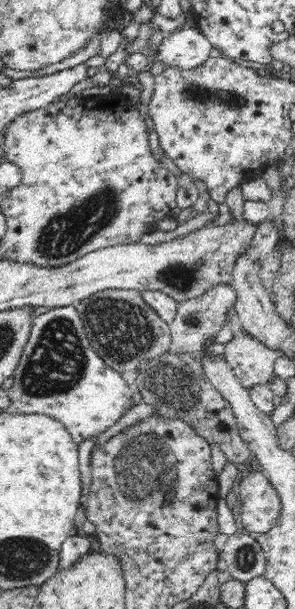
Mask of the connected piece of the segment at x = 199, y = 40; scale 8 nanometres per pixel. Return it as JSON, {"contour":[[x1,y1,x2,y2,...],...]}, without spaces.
{"contour":[[186,26,163,37,155,60,161,60,168,67,180,67,184,70,190,70,204,64,211,57,210,50,212,49,212,43,198,28]]}

